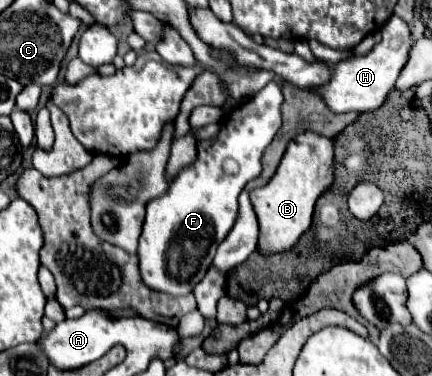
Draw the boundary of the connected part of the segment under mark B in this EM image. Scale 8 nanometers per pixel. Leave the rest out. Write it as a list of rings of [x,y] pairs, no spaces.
[[[299,133],[295,139],[285,149],[283,161],[279,163],[279,169],[271,177],[271,181],[259,189],[251,191],[251,203],[255,207],[257,219],[259,219],[259,249],[263,255],[267,253],[279,253],[285,249],[291,249],[299,237],[311,227],[311,217],[313,217],[313,207],[317,199],[327,193],[333,185],[333,139],[329,137],[319,137],[319,133]]]

